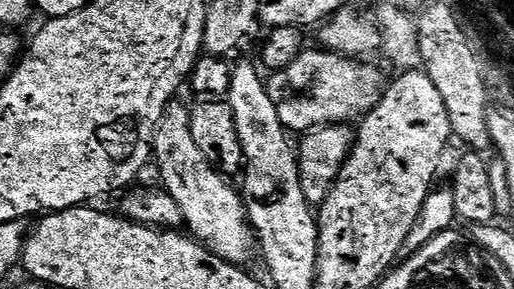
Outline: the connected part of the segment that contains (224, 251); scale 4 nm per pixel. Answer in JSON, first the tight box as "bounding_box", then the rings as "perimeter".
{"bounding_box":[153,100,258,266],"perimeter":[[[180,100],[172,101],[164,112],[160,125],[157,128],[156,136],[153,140],[153,157],[155,164],[162,178],[161,185],[169,193],[173,200],[178,203],[182,212],[183,221],[190,229],[189,233],[205,247],[213,252],[218,258],[227,260],[228,263],[237,266],[247,265],[247,260],[258,252],[258,235],[255,228],[249,223],[246,200],[239,191],[231,188],[229,181],[223,172],[210,166],[210,162],[202,153],[198,144],[194,141],[194,134],[190,131],[192,121],[191,109]]]}

